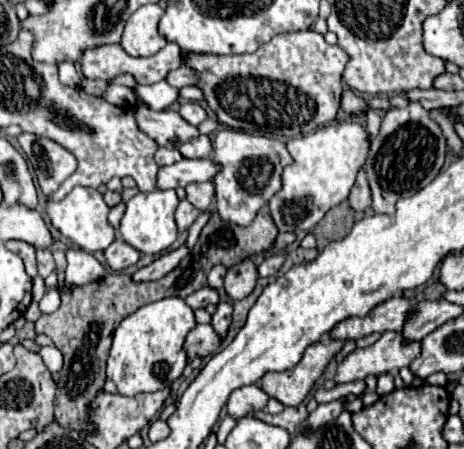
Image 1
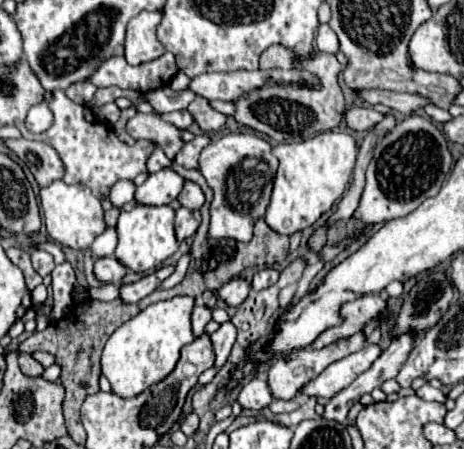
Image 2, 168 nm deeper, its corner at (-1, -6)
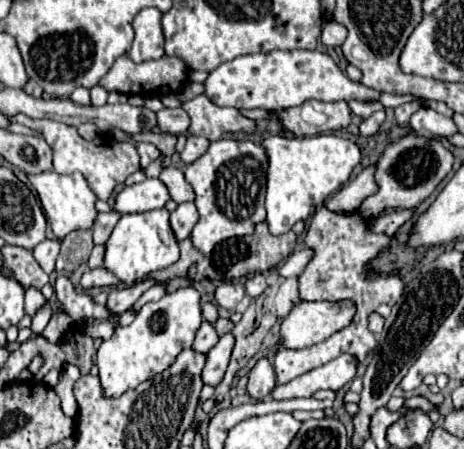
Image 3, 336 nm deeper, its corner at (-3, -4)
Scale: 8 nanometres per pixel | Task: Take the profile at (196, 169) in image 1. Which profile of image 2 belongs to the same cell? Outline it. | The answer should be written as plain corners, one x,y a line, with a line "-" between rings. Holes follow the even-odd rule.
164,168
160,172
150,174
146,182
136,188
134,200
136,204
144,204
144,206
170,204
178,196
178,190
182,190
182,182
184,180
176,172

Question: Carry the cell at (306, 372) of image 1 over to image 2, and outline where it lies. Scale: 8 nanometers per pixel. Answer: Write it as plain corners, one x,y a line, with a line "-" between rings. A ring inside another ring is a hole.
360,330
358,334
354,334
354,336
350,336
350,338
342,338
342,340
338,340
338,342
332,342
330,346
326,346
326,348
322,348
322,350
314,350
314,348
310,348
310,346
300,348
300,350
292,350
290,354
286,354
286,356
282,356
282,358
276,358
276,360
272,362
272,366
270,366
270,370
268,370
268,386
270,386
270,390
272,390
272,394
274,394
276,398
292,400
292,398
298,394
298,390
300,390
306,382
310,382
312,378
316,378
326,366
330,366
332,362
336,362
336,360
340,360
340,358
344,358
344,356
348,356
348,354
352,354
352,352
362,350
364,344
366,344
366,336
364,336
364,332

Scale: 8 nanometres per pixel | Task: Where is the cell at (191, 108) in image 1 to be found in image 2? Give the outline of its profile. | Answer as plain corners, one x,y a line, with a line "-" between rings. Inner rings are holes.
178,110
178,112
170,112
170,114
160,114
160,118
162,118
164,122
170,122
172,126
176,126
176,128
180,128
180,130
190,128
192,122
194,122
188,110

